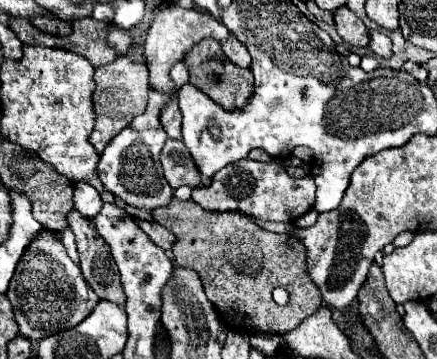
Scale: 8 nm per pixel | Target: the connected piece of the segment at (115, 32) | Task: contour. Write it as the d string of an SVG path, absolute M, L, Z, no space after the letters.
M110 25L106 41L110 43L110 47L116 49L118 55L126 55L130 51L130 47L132 47L132 35L126 29L118 27L118 25Z

